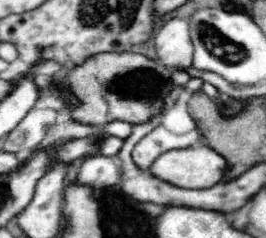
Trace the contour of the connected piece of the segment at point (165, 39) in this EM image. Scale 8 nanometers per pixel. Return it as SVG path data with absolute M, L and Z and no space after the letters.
M172 18L156 34L158 60L166 68L188 70L192 68L192 42L188 32L188 20Z

